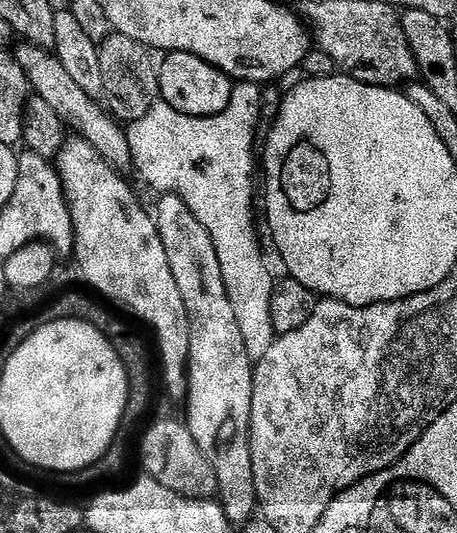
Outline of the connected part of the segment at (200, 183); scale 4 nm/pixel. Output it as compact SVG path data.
M239 82L232 90L232 98L226 107L226 111L222 111L213 117L191 117L190 115L182 115L178 111L174 111L174 107L170 107L164 101L158 100L154 103L154 107L150 107L150 111L146 115L142 115L142 119L131 122L127 126L128 142L130 143L130 155L135 172L140 172L140 177L152 189L157 189L157 194L177 193L184 200L186 207L190 207L190 211L194 211L194 215L198 215L198 223L202 223L202 227L206 227L206 231L210 231L210 239L214 239L214 247L218 251L218 263L222 263L222 279L226 283L226 295L230 295L230 303L234 303L234 315L238 318L238 328L242 330L244 342L246 343L246 351L254 358L259 359L266 355L266 351L270 351L270 347L276 341L278 336L274 323L270 319L270 303L272 302L272 291L274 288L274 280L272 281L272 273L268 270L268 265L264 262L264 253L260 250L260 237L256 234L256 213L252 210L252 176L258 173L258 157L252 154L252 148L256 145L256 128L262 122L262 106L264 104L264 93L261 86L254 83Z

